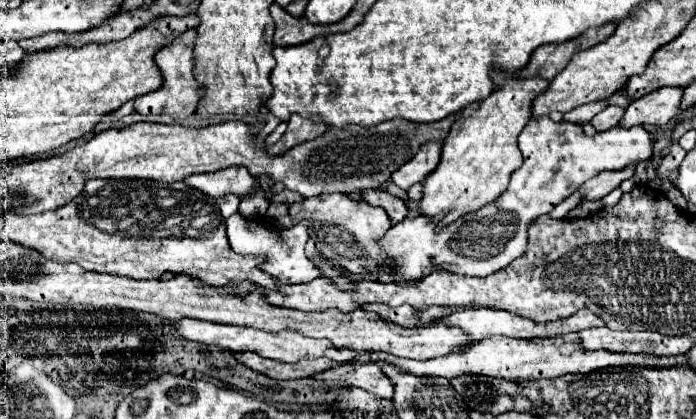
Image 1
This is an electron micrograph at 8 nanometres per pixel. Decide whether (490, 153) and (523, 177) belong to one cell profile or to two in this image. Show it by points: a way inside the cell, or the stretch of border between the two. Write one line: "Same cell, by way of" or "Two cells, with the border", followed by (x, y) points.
Two cells, with the border (477, 211), (487, 205), (487, 203), (492, 203), (507, 189), (511, 173), (523, 164), (522, 152), (518, 147), (518, 136), (533, 117)

